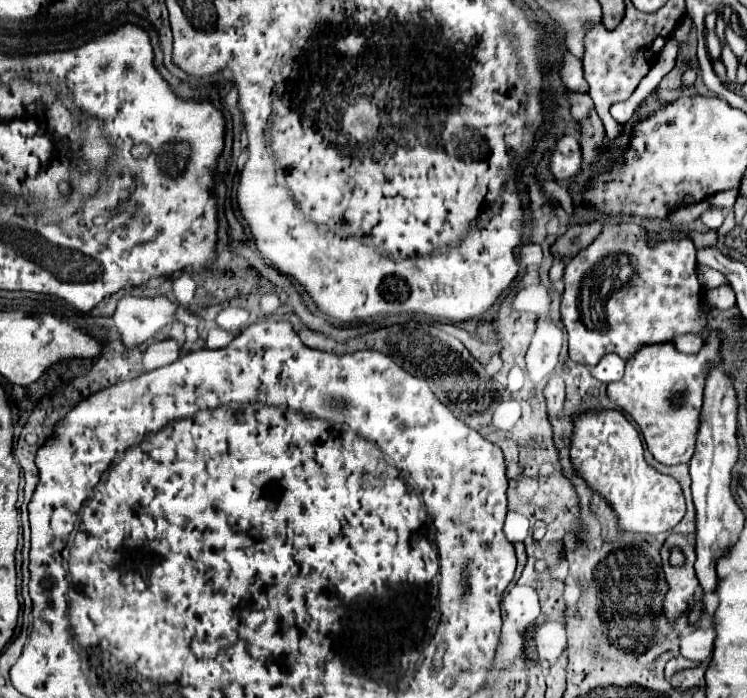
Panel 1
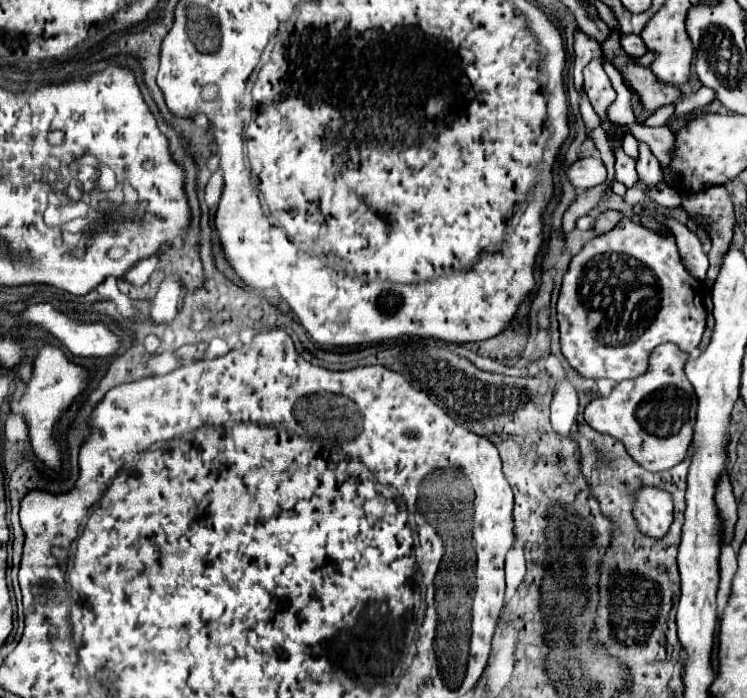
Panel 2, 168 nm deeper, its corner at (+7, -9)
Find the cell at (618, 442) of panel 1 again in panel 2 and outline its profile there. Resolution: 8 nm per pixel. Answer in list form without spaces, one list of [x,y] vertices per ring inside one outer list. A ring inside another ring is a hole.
[[[641,489],[635,499],[635,519],[639,529],[651,537],[663,537],[673,521],[673,505],[667,491]]]

